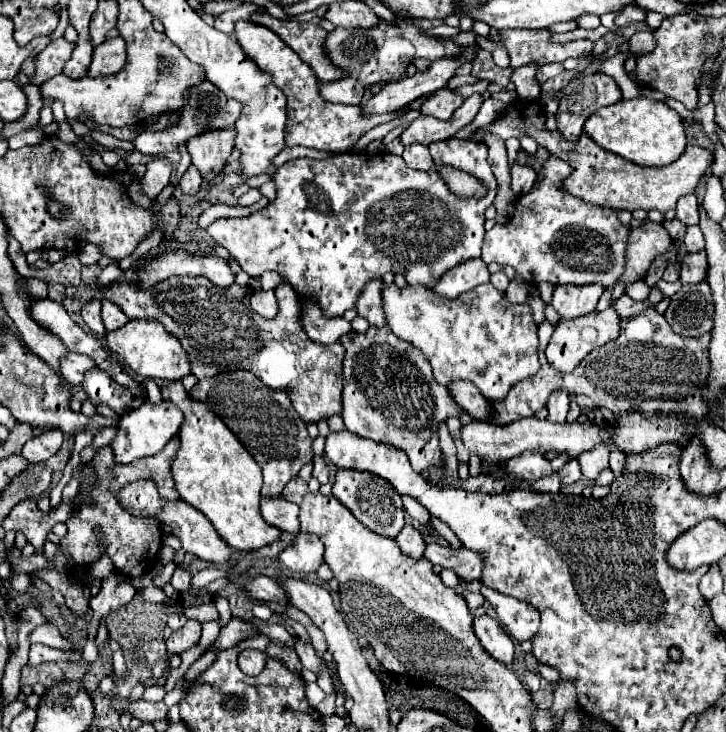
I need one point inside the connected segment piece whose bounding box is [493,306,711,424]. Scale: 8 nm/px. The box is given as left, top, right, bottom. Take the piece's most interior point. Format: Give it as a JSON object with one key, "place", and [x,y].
{"place":[649,369]}

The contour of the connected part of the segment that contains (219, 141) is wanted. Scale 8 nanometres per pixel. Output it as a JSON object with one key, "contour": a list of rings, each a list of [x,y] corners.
{"contour":[[[225,128],[223,132],[205,132],[203,136],[187,142],[187,152],[191,154],[193,166],[207,182],[215,180],[215,176],[223,172],[227,158],[235,148],[233,140],[235,128]]]}

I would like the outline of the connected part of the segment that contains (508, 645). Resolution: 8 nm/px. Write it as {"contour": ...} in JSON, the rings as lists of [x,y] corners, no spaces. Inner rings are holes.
{"contour":[[[473,616],[473,630],[481,642],[481,646],[497,660],[509,664],[513,660],[513,642],[511,636],[503,630],[503,626],[491,616]]]}

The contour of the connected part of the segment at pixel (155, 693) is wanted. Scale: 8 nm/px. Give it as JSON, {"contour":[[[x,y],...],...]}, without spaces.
{"contour":[[[153,685],[145,689],[142,698],[146,701],[159,702],[163,700],[165,695],[166,691],[163,686]]]}

